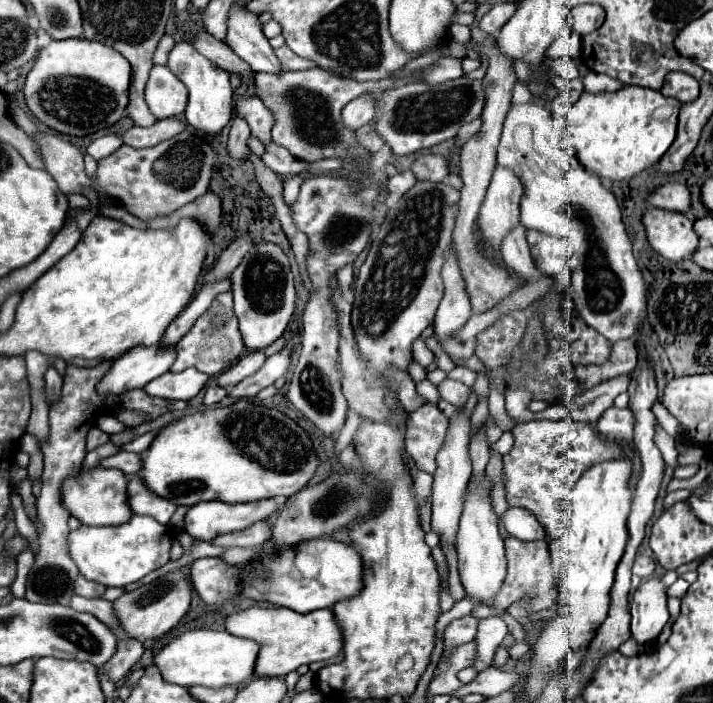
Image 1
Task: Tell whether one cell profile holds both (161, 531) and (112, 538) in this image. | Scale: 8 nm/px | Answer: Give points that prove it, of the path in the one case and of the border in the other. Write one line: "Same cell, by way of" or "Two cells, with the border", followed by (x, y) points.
Same cell, by way of (136, 529)

